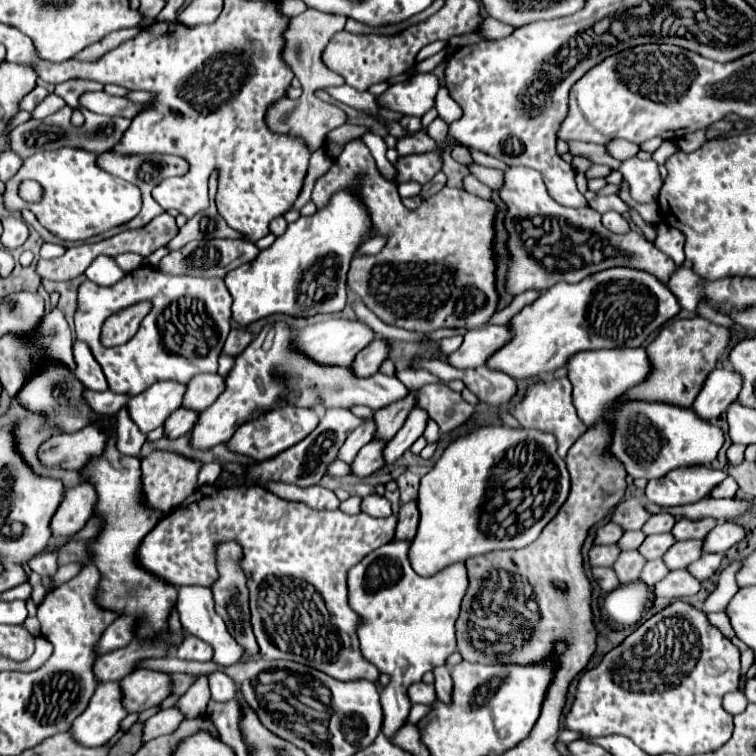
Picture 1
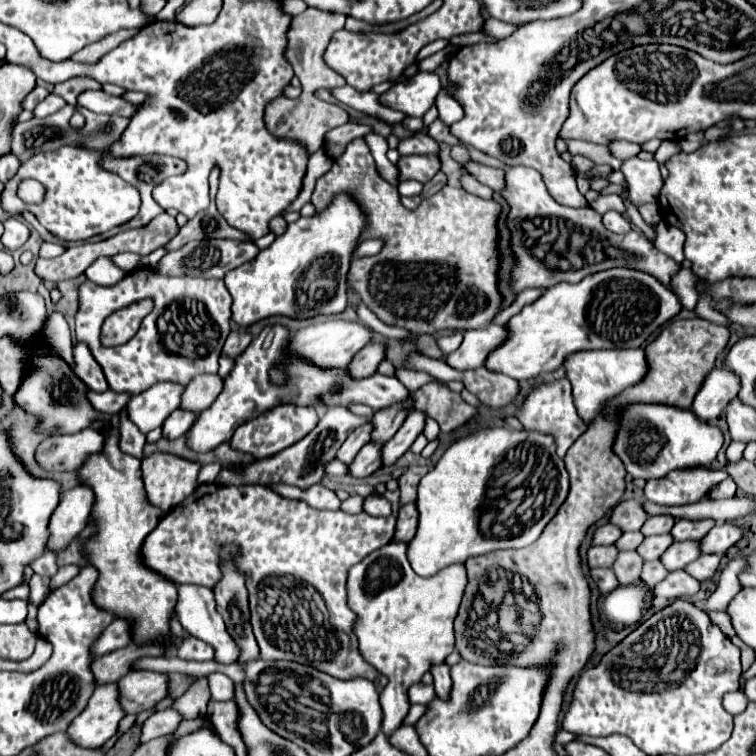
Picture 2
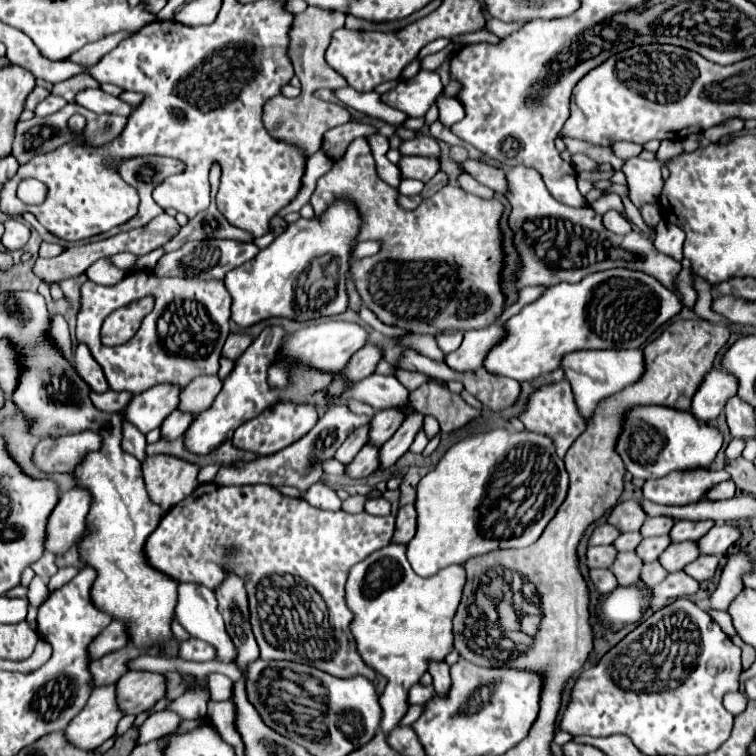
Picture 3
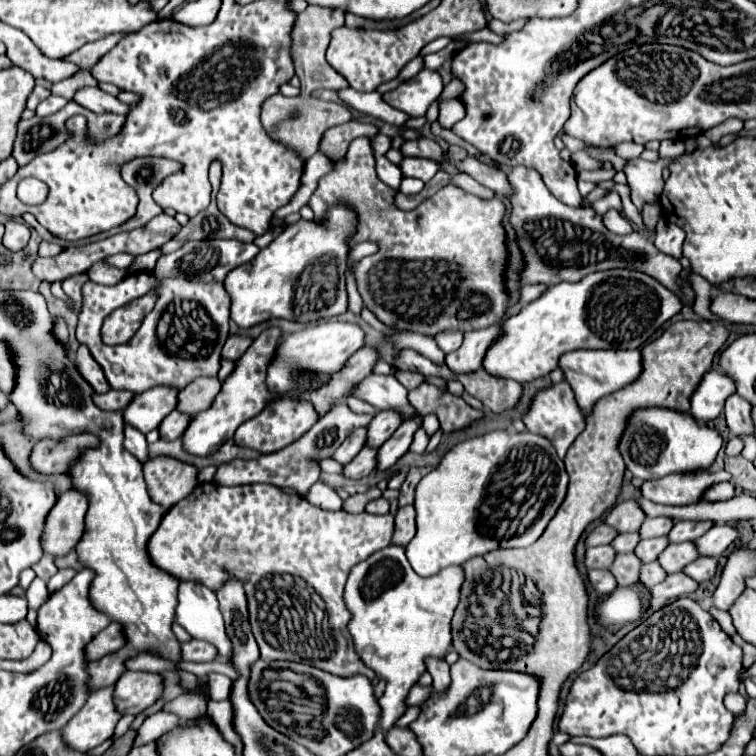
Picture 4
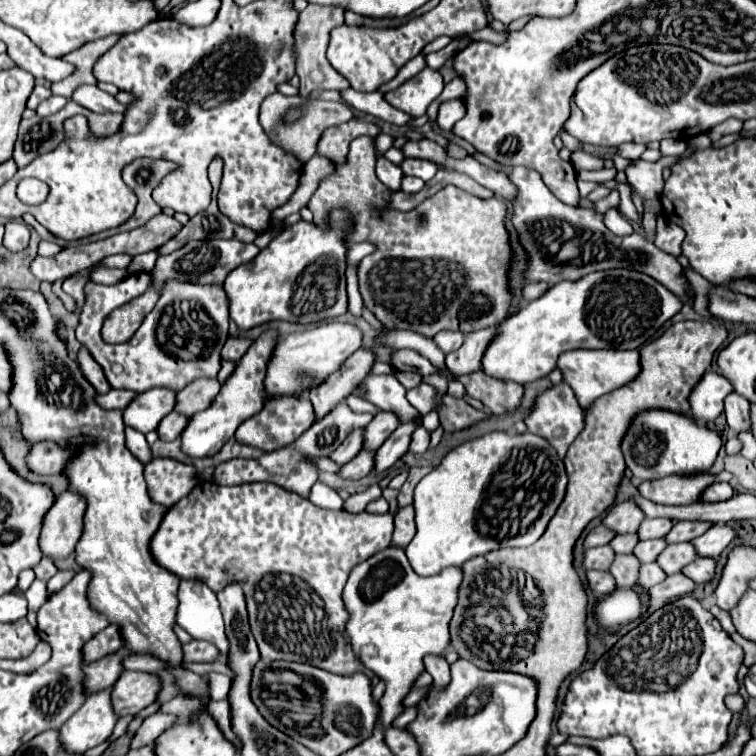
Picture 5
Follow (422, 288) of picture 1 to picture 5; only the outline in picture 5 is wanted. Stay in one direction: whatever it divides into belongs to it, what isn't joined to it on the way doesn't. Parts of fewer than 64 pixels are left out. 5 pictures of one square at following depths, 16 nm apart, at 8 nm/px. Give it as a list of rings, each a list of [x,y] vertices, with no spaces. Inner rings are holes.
[[[360,136],[350,144],[348,160],[336,164],[334,172],[326,176],[310,200],[310,210],[318,226],[324,226],[328,220],[328,210],[344,206],[354,216],[353,232],[346,241],[374,242],[378,250],[366,258],[356,268],[358,290],[362,294],[364,306],[388,328],[412,330],[424,336],[434,336],[440,330],[460,330],[464,334],[490,328],[500,324],[510,308],[510,288],[508,288],[508,268],[510,268],[510,246],[508,232],[504,228],[506,204],[498,198],[480,200],[456,186],[442,188],[432,198],[424,200],[416,210],[400,212],[390,208],[392,190],[384,186],[374,172],[376,152],[372,138]]]

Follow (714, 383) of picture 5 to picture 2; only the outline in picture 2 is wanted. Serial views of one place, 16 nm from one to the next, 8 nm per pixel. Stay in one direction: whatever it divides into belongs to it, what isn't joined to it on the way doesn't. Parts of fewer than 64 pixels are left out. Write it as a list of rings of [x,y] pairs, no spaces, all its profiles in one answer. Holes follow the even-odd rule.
[[[716,368],[710,372],[700,392],[696,394],[692,412],[700,420],[710,422],[726,410],[726,406],[730,404],[728,400],[734,400],[738,390],[740,390],[740,378],[726,368]]]

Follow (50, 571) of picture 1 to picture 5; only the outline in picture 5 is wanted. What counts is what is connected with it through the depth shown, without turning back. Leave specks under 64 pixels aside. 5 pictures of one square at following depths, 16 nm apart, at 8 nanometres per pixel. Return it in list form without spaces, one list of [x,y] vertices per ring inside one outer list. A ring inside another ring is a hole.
[[[42,556],[40,564],[36,564],[34,572],[36,572],[36,578],[40,578],[40,580],[48,582],[48,580],[58,572],[58,568],[54,566],[54,562],[52,562],[52,560],[48,560],[48,556]]]

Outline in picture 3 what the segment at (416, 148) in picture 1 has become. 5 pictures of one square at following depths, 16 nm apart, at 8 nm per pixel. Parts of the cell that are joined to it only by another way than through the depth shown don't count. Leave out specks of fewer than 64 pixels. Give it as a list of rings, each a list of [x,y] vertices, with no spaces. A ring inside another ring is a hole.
[[[418,132],[410,140],[402,140],[398,150],[402,156],[436,156],[436,158],[440,158],[438,142],[426,134],[422,134],[422,132]]]

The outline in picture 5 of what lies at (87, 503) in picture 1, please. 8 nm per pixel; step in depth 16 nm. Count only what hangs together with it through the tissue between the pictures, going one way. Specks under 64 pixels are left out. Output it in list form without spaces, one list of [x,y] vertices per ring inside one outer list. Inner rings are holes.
[[[64,492],[56,498],[54,506],[44,518],[40,536],[40,548],[46,556],[58,560],[66,558],[74,550],[76,540],[80,540],[80,532],[84,528],[84,508],[84,496],[76,492]]]

